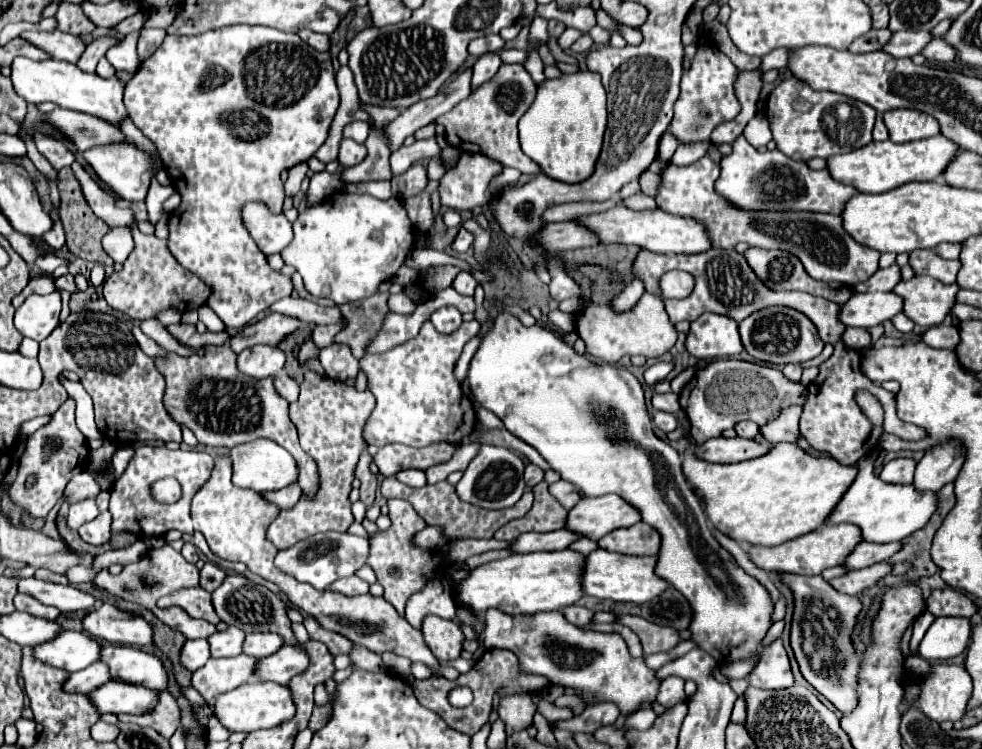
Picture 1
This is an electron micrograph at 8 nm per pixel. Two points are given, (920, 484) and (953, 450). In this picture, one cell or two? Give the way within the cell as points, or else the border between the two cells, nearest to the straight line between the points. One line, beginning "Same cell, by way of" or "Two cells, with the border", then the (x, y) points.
Same cell, by way of (935, 466)

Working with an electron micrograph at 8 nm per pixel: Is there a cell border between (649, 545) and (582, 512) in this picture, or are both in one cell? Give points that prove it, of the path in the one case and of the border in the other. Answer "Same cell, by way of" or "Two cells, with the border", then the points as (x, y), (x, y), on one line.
Two cells, with the border (598, 542), (599, 539), (607, 535), (607, 533), (612, 533), (615, 529), (631, 527), (631, 525), (635, 525), (635, 523), (638, 523), (641, 520)

